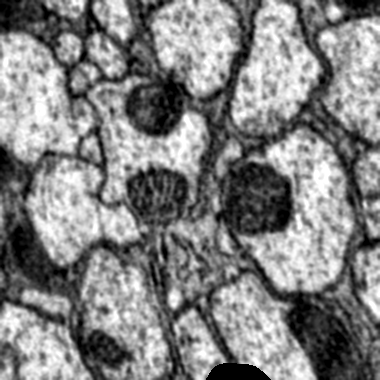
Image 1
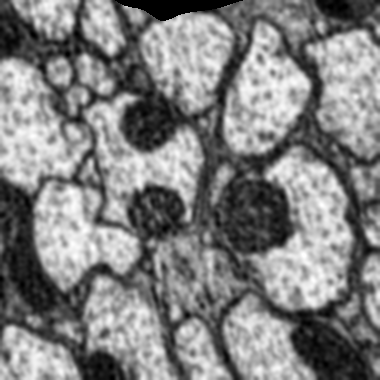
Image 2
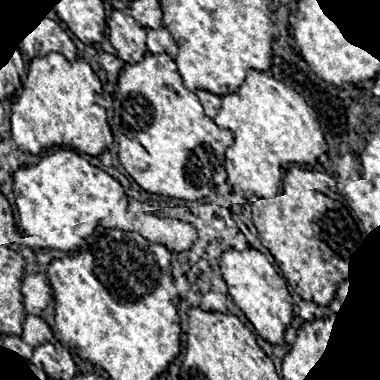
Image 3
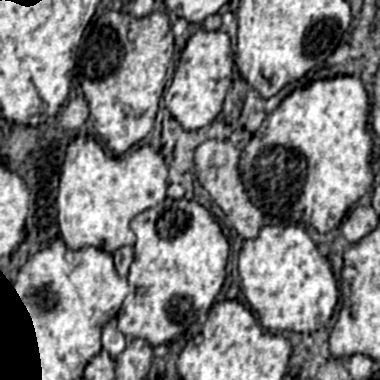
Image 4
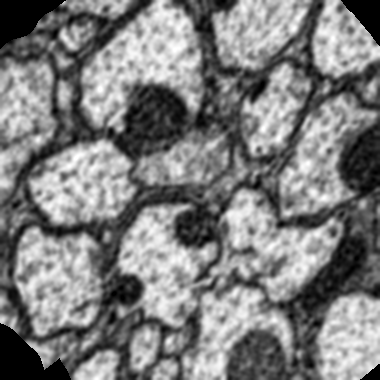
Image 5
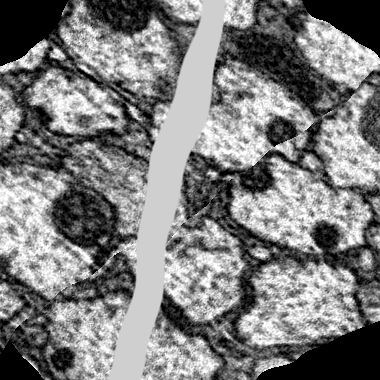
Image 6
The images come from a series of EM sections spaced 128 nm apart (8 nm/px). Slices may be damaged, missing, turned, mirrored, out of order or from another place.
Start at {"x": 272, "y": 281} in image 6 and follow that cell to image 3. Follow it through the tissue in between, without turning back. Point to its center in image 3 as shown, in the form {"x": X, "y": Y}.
{"x": 60, "y": 103}

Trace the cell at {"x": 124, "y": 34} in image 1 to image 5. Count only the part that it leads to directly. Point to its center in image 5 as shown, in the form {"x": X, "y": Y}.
{"x": 93, "y": 378}

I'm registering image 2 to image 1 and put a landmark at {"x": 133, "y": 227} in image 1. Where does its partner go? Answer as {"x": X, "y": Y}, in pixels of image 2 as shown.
{"x": 132, "y": 247}

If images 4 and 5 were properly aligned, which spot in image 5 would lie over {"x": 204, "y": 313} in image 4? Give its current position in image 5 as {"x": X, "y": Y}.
{"x": 110, "y": 271}

